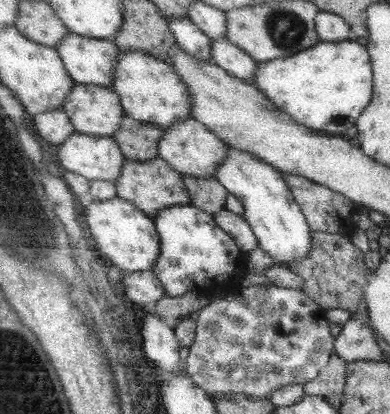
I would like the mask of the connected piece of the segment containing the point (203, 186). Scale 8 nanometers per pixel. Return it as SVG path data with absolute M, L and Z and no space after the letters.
M183 175L192 204L210 214L219 213L226 206L229 190L214 177L195 177Z

